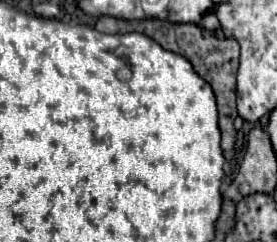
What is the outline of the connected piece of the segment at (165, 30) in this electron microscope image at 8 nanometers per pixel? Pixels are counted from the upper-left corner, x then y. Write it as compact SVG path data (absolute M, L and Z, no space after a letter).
M101 17L95 25L97 31L101 33L127 33L127 31L137 31L143 33L143 29L151 29L147 31L159 45L163 45L165 49L179 53L183 57L187 57L193 65L193 69L213 87L215 97L217 97L217 107L219 107L219 127L223 133L221 139L221 147L223 151L231 151L235 147L237 141L237 129L233 125L235 117L237 117L237 93L235 93L235 75L237 75L237 63L239 63L239 43L231 37L225 37L223 33L213 33L213 31L205 31L195 23L171 23L171 21L159 21L159 19L141 19L141 21L123 21L123 19L113 19L113 17Z

